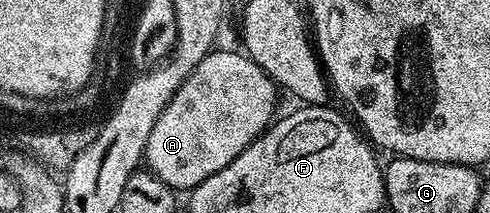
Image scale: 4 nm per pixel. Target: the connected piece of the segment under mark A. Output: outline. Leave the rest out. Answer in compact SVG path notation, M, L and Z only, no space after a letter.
M213 49L209 55L202 57L202 61L198 61L190 77L182 81L166 109L162 109L158 121L154 121L154 129L150 129L150 137L146 141L143 162L147 170L158 176L166 186L180 193L197 187L202 181L206 181L206 177L218 173L218 169L226 169L226 165L230 165L230 161L234 161L238 153L245 151L258 136L268 130L277 114L276 82L247 54L239 50L220 50Z

